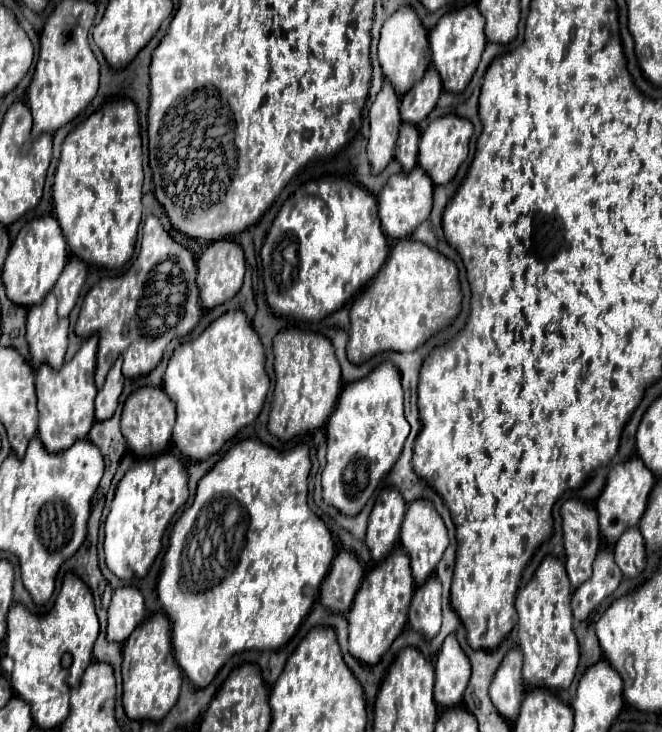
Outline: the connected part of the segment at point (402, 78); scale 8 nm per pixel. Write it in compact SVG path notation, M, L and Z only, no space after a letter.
M401 6L385 20L379 38L379 62L385 78L395 86L397 94L405 94L405 90L409 90L409 86L413 86L413 82L417 82L417 78L421 78L421 74L429 68L431 50L427 30L421 26L421 20L411 6Z

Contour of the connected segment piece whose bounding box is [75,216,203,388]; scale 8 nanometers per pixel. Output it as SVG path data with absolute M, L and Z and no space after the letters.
M147 216L143 224L141 252L129 270L121 276L99 280L83 300L77 336L87 338L99 334L95 384L103 386L107 370L113 366L117 354L123 354L123 376L135 378L149 374L163 356L163 350L173 338L185 336L199 322L203 310L195 282L195 258L183 244L165 234L155 216Z

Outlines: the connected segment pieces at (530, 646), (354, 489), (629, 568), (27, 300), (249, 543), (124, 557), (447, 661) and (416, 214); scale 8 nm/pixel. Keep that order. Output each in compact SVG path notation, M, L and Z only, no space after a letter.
M545 556L531 582L517 594L515 610L519 616L519 646L525 656L523 678L529 686L549 686L551 690L569 688L579 662L579 644L573 634L573 616L569 610L571 584L565 574L565 562L557 556Z
M383 362L359 382L347 384L327 422L327 466L323 470L323 500L347 516L355 516L375 492L379 480L397 462L409 422L403 414L401 374L393 362Z
M629 528L615 542L615 562L625 576L639 576L645 568L645 542L639 528Z
M41 216L27 226L21 228L17 234L13 246L9 248L5 268L3 268L3 284L7 288L7 296L11 302L19 306L33 306L45 298L45 294L55 286L59 274L63 272L63 266L67 262L67 242L63 238L61 226L53 216Z
M243 438L235 442L225 452L225 456L201 478L193 504L181 514L181 518L173 526L171 536L169 536L169 548L163 556L163 574L157 584L157 596L173 626L171 630L173 652L175 652L177 664L197 688L205 688L215 678L215 674L221 670L221 666L227 662L227 658L231 658L233 654L241 650L261 650L261 652L279 650L295 634L301 620L309 614L313 602L317 600L317 590L325 574L329 572L329 566L335 556L335 544L333 544L329 528L309 510L309 504L307 504L309 470L311 470L311 460L309 460L309 448L305 444L297 444L291 450L275 450L257 438Z
M165 452L137 460L119 482L111 512L105 520L103 550L107 568L125 582L143 578L161 550L161 540L169 522L173 520L175 512L185 506L187 498L187 470L177 456Z
M449 634L435 660L435 702L443 708L459 706L471 676L471 664L457 638Z
M415 166L411 172L401 172L395 174L387 180L385 188L381 190L381 194L377 196L379 202L379 218L381 218L381 226L385 230L387 236L391 238L407 238L411 236L411 232L429 216L431 212L431 198L433 198L433 180L429 178L429 174L425 174L425 170L421 170L421 166Z

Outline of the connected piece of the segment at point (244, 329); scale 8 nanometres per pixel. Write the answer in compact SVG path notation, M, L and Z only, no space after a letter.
M243 310L221 314L199 338L173 350L163 376L163 390L177 406L173 442L181 454L205 460L259 416L269 390L263 366L263 346Z

